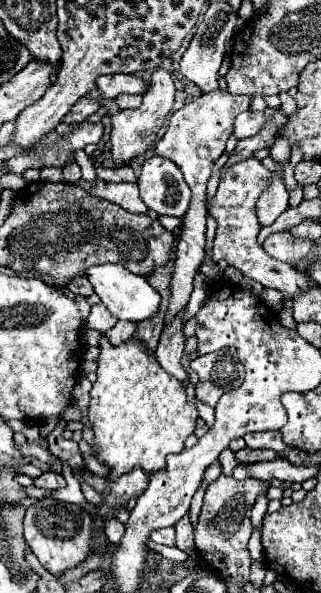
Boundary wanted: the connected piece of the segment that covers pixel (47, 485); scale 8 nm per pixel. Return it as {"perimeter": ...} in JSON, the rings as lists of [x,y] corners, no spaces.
{"perimeter":[[[44,472],[42,476],[38,476],[34,480],[34,486],[36,488],[44,488],[44,490],[56,490],[56,488],[64,488],[66,486],[66,480],[62,474],[56,474],[56,472]]]}

